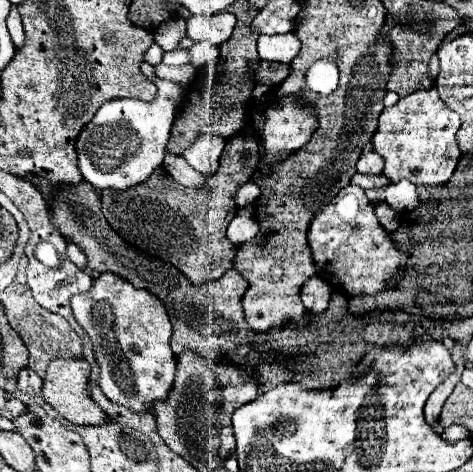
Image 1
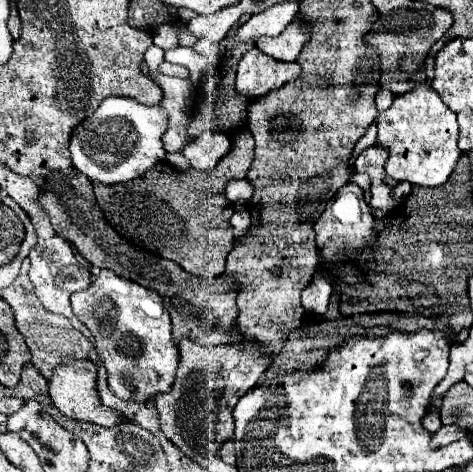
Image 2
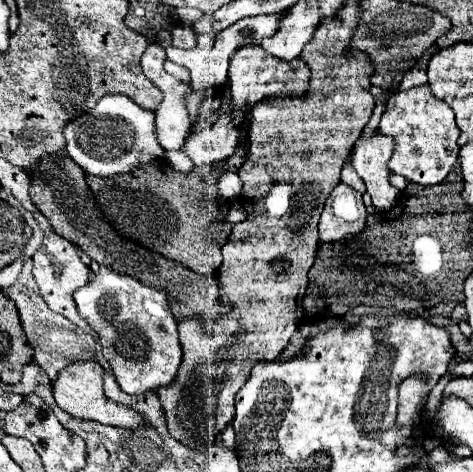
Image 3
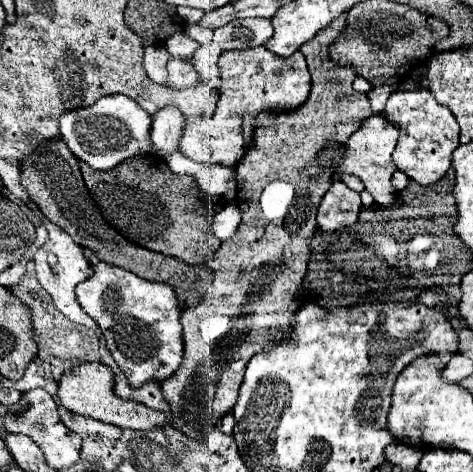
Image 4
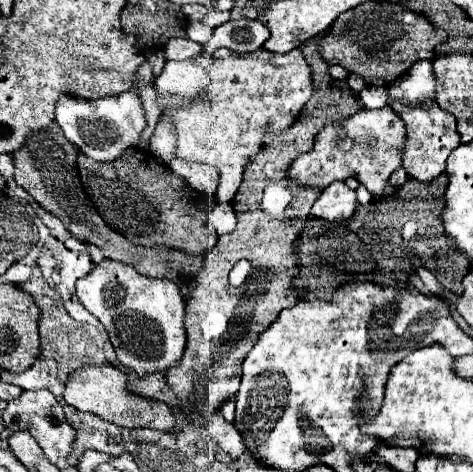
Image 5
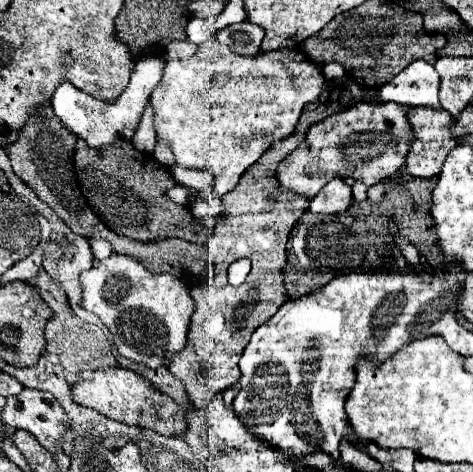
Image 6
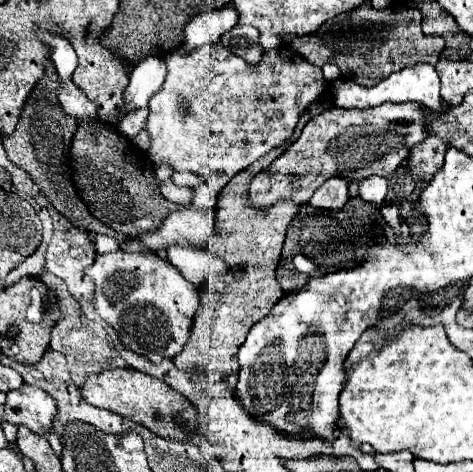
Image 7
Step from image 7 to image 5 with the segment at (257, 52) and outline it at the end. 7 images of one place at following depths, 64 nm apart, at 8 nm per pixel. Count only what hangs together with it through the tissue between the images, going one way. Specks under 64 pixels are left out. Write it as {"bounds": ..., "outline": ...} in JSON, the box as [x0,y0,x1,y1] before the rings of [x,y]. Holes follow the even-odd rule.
{"bounds":[202,20,268,54],"outline":[[[230,20],[214,30],[212,40],[204,46],[202,52],[212,52],[212,48],[226,46],[234,52],[248,54],[262,48],[264,40],[268,40],[268,28],[258,20]]]}

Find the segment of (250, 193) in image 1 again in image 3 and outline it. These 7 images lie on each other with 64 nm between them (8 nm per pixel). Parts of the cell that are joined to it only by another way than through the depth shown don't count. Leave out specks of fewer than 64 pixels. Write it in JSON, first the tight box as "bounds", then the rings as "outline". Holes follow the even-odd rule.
{"bounds":[218,170,242,198],"outline":[[[220,170],[218,174],[218,190],[220,190],[220,196],[224,198],[236,198],[242,194],[242,184],[240,184],[240,178],[236,172],[232,170]]]}

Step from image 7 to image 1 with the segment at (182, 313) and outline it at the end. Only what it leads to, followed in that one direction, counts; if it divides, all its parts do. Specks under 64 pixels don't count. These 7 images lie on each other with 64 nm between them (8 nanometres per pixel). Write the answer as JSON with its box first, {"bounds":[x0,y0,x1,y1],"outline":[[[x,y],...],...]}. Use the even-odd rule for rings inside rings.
{"bounds":[70,272,176,412],"outline":[[[112,272],[100,274],[88,292],[72,296],[70,302],[74,318],[94,342],[104,394],[136,412],[150,410],[156,400],[164,400],[176,372],[176,356],[170,350],[172,326],[164,304],[152,292],[134,288]]]}

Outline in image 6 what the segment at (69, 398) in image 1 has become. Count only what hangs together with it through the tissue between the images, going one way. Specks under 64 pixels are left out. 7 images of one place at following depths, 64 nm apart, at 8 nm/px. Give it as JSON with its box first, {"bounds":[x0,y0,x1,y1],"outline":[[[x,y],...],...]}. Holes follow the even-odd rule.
{"bounds":[72,368,188,436],"outline":[[[104,368],[94,372],[82,372],[80,380],[72,386],[72,398],[76,398],[78,404],[82,406],[102,412],[108,418],[120,420],[130,426],[150,428],[162,436],[182,436],[188,428],[186,410],[180,404],[176,404],[172,398],[156,390],[154,384],[150,384],[144,376],[126,368]]]}

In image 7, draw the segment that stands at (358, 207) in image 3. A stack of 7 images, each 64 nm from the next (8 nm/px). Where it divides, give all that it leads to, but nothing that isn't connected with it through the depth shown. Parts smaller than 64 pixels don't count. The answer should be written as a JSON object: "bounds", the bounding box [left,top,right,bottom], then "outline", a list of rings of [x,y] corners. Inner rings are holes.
{"bounds":[310,178,348,210],"outline":[[[330,178],[310,198],[310,204],[314,208],[326,208],[326,210],[338,210],[346,202],[348,202],[348,184],[344,178]]]}

